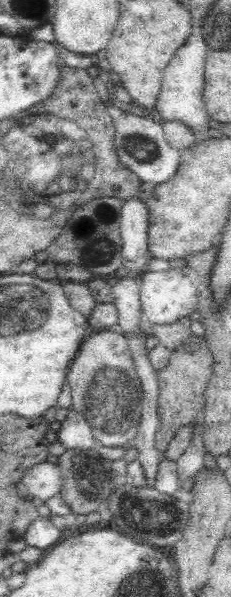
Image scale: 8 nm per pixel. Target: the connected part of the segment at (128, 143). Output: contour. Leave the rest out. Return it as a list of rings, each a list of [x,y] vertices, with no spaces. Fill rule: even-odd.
[[[98,76],[94,78],[94,86],[98,96],[105,104],[107,114],[113,119],[116,129],[114,144],[122,164],[134,172],[142,180],[142,183],[152,182],[158,186],[173,178],[180,164],[181,151],[167,141],[162,122],[130,114],[126,111],[126,107],[112,106],[112,102],[110,102],[112,93]]]

